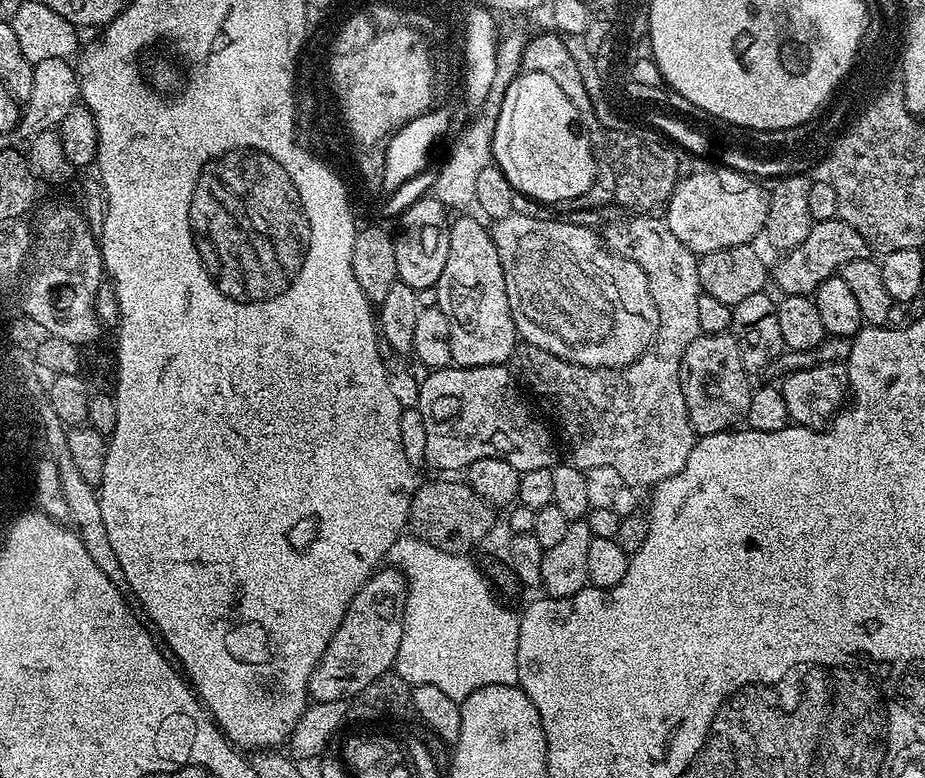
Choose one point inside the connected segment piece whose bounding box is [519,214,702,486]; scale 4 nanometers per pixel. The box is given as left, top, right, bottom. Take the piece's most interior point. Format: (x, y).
(632, 420)

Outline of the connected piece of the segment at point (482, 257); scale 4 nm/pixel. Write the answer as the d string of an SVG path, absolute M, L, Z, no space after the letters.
M472 216L450 224L450 254L434 289L435 303L449 320L453 365L461 368L504 366L517 351L518 333L506 298L506 282L491 231Z

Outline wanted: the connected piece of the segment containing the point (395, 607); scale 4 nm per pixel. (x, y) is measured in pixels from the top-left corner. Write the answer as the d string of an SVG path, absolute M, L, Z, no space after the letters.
M384 566L373 572L372 577L358 590L358 594L354 594L338 630L334 630L330 646L326 646L322 658L316 663L312 677L308 680L308 695L315 703L347 701L366 690L366 686L370 686L374 678L378 678L395 665L398 646L402 642L404 596L407 592L408 581L404 573L399 568Z

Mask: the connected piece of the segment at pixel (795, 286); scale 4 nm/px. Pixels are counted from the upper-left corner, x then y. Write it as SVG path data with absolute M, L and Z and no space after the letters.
M839 218L834 220L817 220L813 223L810 234L802 238L798 246L787 249L784 256L770 272L770 280L781 288L784 296L812 296L816 287L826 278L837 275L846 262L854 262L858 258L869 258L870 249L866 238Z

